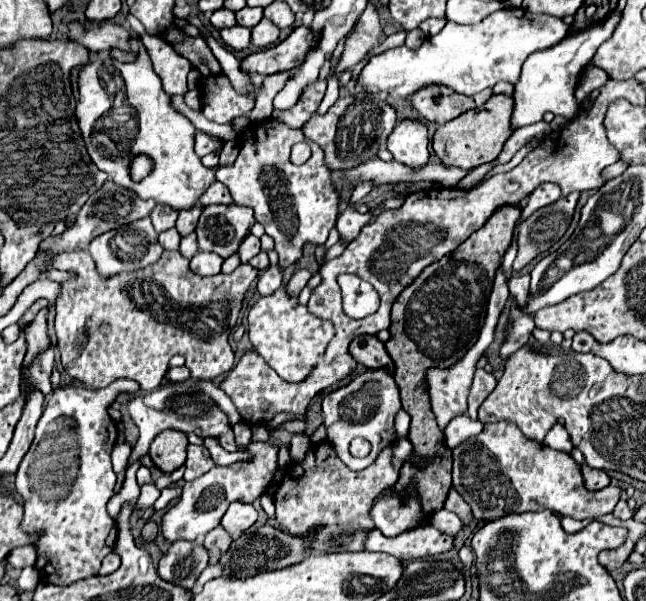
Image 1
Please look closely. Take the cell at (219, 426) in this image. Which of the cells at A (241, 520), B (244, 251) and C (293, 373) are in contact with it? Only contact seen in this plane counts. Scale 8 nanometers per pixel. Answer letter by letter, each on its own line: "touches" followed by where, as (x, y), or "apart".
A: apart
B: apart
C: apart

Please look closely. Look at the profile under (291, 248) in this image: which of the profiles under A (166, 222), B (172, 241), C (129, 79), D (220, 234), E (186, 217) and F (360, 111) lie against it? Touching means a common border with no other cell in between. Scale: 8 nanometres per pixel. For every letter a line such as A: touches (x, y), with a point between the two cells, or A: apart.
A: apart
B: apart
C: touches (230, 165)
D: touches (247, 207)
E: apart
F: touches (319, 146)

